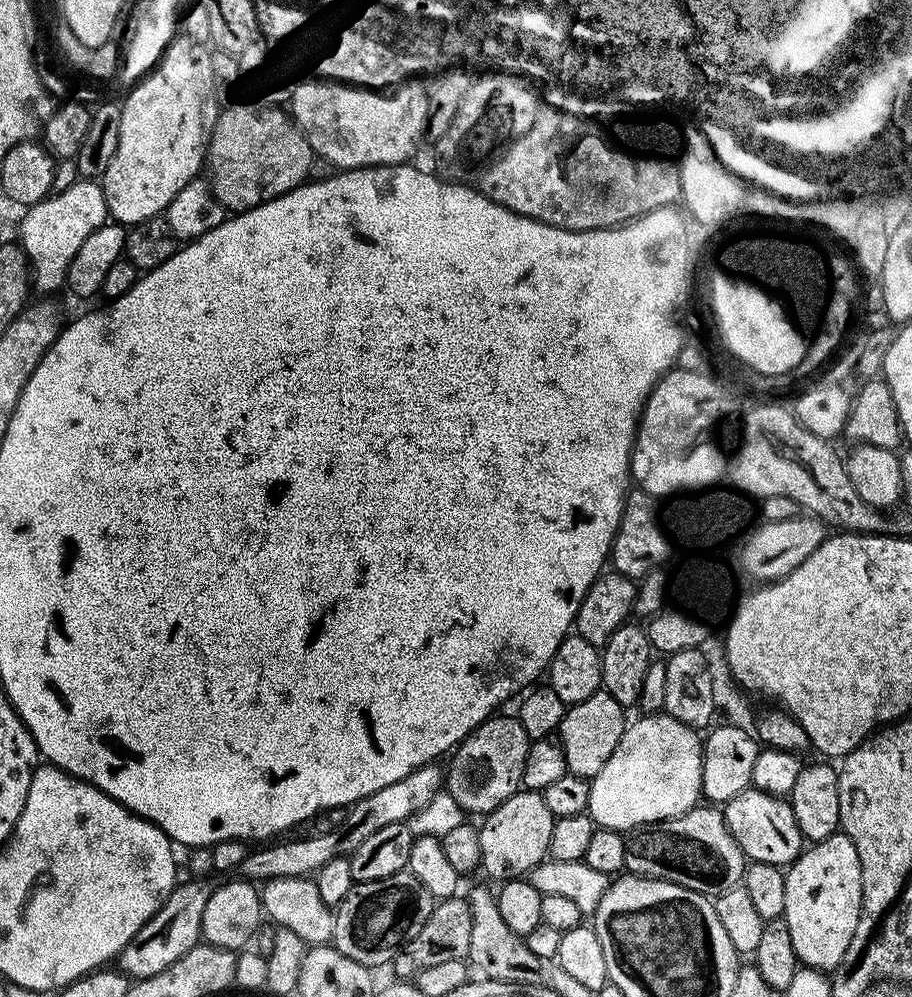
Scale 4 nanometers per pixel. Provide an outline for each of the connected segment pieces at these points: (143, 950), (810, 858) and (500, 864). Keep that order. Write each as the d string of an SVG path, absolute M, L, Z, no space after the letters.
M204 878L186 880L185 884L184 881L177 883L163 906L145 922L142 930L138 930L138 934L134 934L131 942L121 950L118 957L119 971L133 981L154 978L154 974L162 974L162 970L174 966L178 958L190 954L190 950L194 950L194 946L201 943L202 914L214 888L212 884L208 885L209 881Z
M837 834L825 840L815 841L805 847L794 863L787 865L786 906L782 919L790 926L790 939L794 942L796 959L801 965L821 970L835 970L842 962L846 950L850 946L850 938L854 938L854 930L858 930L858 918L862 898L862 870L858 862L858 850L854 850L854 842L843 834Z
M521 790L498 810L483 817L480 829L480 862L496 882L514 880L531 872L535 864L541 864L548 855L550 830L554 830L554 818L539 792Z

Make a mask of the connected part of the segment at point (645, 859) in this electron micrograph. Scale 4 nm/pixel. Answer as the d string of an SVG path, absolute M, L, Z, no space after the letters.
M697 806L681 816L629 831L624 842L624 853L624 867L631 875L686 886L709 898L737 887L743 881L746 867L744 852L730 834L723 811L716 806Z

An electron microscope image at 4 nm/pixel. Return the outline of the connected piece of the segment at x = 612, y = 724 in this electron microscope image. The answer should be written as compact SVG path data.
M603 690L590 694L586 702L571 705L565 711L558 729L558 739L566 754L566 766L573 776L594 777L606 762L610 762L610 754L618 750L618 742L622 742L622 734L626 727L626 709Z

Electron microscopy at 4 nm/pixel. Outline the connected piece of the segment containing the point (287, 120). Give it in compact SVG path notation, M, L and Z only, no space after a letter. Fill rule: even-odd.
M267 102L240 103L229 103L225 107L228 109L217 115L206 153L206 179L210 190L216 201L232 214L257 208L299 188L308 180L314 155L304 131L283 107Z

